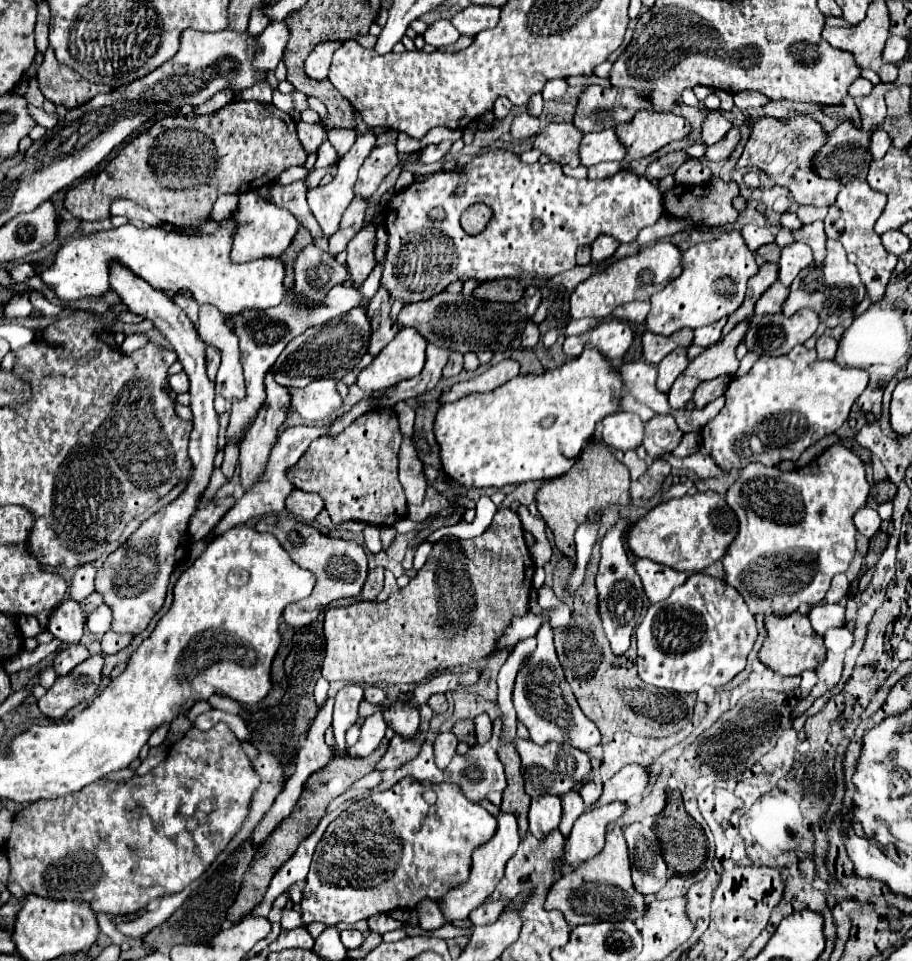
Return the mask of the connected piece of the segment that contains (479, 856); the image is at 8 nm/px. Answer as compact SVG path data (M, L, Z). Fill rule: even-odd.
M498 813L498 831L496 835L480 845L474 855L472 855L472 873L468 883L464 883L462 887L456 887L454 891L450 891L450 895L446 895L446 899L440 901L440 909L446 917L446 921L456 921L456 919L468 919L470 911L474 911L476 907L480 907L480 903L490 895L490 891L494 891L494 887L498 885L498 879L502 879L502 871L506 865L506 859L510 859L510 855L514 855L514 851L518 849L520 843L520 835L518 835L518 823L514 819L514 815L510 813Z

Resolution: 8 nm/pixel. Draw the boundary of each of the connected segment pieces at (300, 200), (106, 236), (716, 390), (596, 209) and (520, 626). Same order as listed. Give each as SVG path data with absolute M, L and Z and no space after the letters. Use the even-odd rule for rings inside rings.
M300 179L288 187L276 187L274 185L274 201L280 203L280 207L286 207L290 211L294 211L294 215L298 215L302 219L302 225L310 231L312 239L322 239L322 231L316 225L316 219L310 215L310 207L306 203L306 179Z
M236 213L220 221L220 229L210 235L182 237L160 227L138 229L124 225L106 233L82 235L70 239L60 247L56 259L40 277L56 289L56 297L64 301L84 297L104 297L110 291L108 265L120 261L138 277L146 279L158 291L188 293L198 305L214 305L224 317L236 317L244 311L264 311L282 303L286 287L286 263L282 257L262 257L248 263L234 263L230 259L232 239L236 231Z
M720 375L720 377L714 377L710 381L704 381L698 385L696 393L694 393L694 403L696 403L696 409L698 407L704 407L706 403L718 399L720 395L724 395L726 387L730 383L730 377L728 375Z
M490 149L488 153L474 157L468 165L464 165L464 175L434 173L432 177L412 183L410 187L394 195L394 199L386 207L386 231L390 235L390 249L384 261L382 285L390 291L392 299L402 303L414 303L438 295L454 281L552 277L576 265L574 255L580 245L592 245L600 235L610 235L620 243L630 243L636 239L640 229L654 225L662 211L662 195L658 203L658 189L644 175L638 175L634 171L624 169L618 175L602 181L578 181L564 175L562 167L554 161L544 165L526 165L520 161L518 155L510 151ZM458 189L464 189L464 193L456 195ZM470 203L484 203L494 211L488 227L474 237L464 233L464 229L460 227L460 213L466 211ZM434 207L442 207L446 211L446 219L442 223L430 221L426 217L428 211ZM532 219L542 219L542 231L532 231Z
M542 611L542 615L526 613L524 617L514 619L514 623L510 625L510 631L506 631L506 635L502 635L502 639L498 639L498 651L502 651L504 647L516 645L520 639L536 635L544 621L548 621L548 613L546 611Z

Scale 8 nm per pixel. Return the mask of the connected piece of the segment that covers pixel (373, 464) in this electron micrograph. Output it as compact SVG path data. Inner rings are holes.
M376 409L362 417L358 417L348 429L344 429L338 437L318 437L310 443L308 451L300 457L300 461L290 469L288 479L292 485L300 491L318 493L326 509L330 513L330 519L334 525L342 525L346 521L360 521L374 527L392 527L400 519L406 517L408 505L404 497L404 489L398 481L398 449L404 435L398 427L398 417L394 409Z

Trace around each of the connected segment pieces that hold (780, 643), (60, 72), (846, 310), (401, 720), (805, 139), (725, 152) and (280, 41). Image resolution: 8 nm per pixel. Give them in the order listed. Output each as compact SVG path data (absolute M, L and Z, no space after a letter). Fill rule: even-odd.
M794 611L790 615L768 615L766 617L768 637L760 649L760 661L780 675L800 675L806 669L816 669L826 659L826 647L822 637L810 627L806 613Z
M52 47L46 49L44 61L38 67L38 83L40 83L44 97L48 97L54 105L64 105L70 109L80 107L82 103L86 103L88 99L92 99L98 93L112 91L110 87L94 85L94 83L82 79L78 73L74 73L74 69L60 63L54 57Z
M828 241L828 255L824 263L820 265L812 263L794 279L782 313L792 317L796 311L808 307L820 315L826 327L836 327L854 317L854 309L864 297L866 297L866 291L862 287L862 281L858 279L858 269L846 259L844 247L838 241Z
M396 703L394 707L384 711L384 721L388 727L394 729L396 735L400 735L402 739L410 739L418 731L420 715L418 715L418 709L402 707L402 703Z
M798 115L790 123L780 123L776 119L764 117L754 123L750 141L744 147L738 167L758 167L780 187L788 189L798 205L826 207L836 201L840 183L834 179L818 179L818 175L810 175L810 157L822 145L822 139L826 139L826 133L812 117Z
M732 127L722 141L718 141L716 145L706 147L706 159L708 161L724 161L724 159L728 159L732 155L732 151L736 149L738 141L740 141L740 129Z
M288 16L282 21L270 23L258 37L258 41L262 41L262 51L258 51L258 67L262 67L262 71L272 71L276 69L276 65L280 63L286 43L290 39L288 33Z

